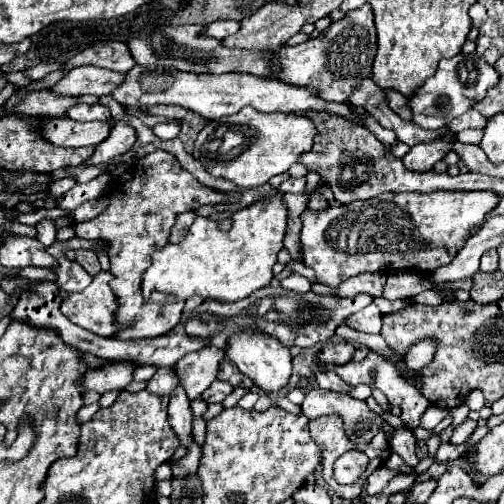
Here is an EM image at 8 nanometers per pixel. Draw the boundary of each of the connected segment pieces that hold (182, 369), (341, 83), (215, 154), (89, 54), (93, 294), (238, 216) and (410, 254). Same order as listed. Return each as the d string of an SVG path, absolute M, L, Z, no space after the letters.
M205 347L203 351L187 353L183 359L177 361L175 373L189 401L201 397L201 393L217 379L217 365L221 363L223 357L225 353L221 349Z
M371 5L349 11L341 21L331 23L319 37L295 47L281 47L271 57L271 65L279 65L279 81L287 85L313 87L325 101L345 103L363 79L371 77L373 59L377 53L377 37L373 25Z
M243 107L235 115L209 121L199 131L191 155L213 177L223 177L239 189L249 189L267 183L273 175L285 173L297 161L297 155L311 149L315 133L315 125L303 115L259 113L253 107Z
M99 41L87 47L85 51L77 53L71 57L65 65L65 69L79 67L79 65L95 65L95 67L105 67L111 71L123 71L127 73L133 65L135 59L131 57L129 49L121 41Z
M101 269L87 289L69 295L61 303L61 313L83 329L89 329L103 337L111 337L115 333L115 295L109 287L111 279L113 273Z
M271 197L271 199L263 199L257 201L255 205L237 211L233 217L233 227L227 233L221 233L217 229L217 223L205 217L197 217L195 223L191 225L187 237L177 243L177 245L167 245L159 251L155 251L151 257L151 267L145 271L143 275L143 283L141 283L141 291L143 291L143 299L149 299L149 295L153 291L161 291L167 295L175 295L179 299L189 299L193 295L199 295L203 299L213 299L213 301L241 301L247 299L253 291L267 287L273 273L273 265L277 263L277 253L283 247L283 235L285 235L285 227L287 227L287 207L279 197Z
M431 191L431 193L383 193L381 197L373 197L373 199L367 199L367 201L355 201L355 203L349 203L349 205L335 205L335 207L329 207L329 209L323 209L323 211L311 211L311 209L305 209L301 213L301 221L303 221L303 227L301 227L301 249L303 249L303 263L309 265L313 271L315 271L315 277L317 277L317 283L323 283L331 289L337 289L345 279L349 277L355 277L359 273L365 273L365 271L385 271L385 273L391 273L391 271L403 271L403 269L415 269L415 271L431 271L443 263L449 263L451 261L451 255L457 255L459 247L463 247L469 231L479 225L483 221L483 217L497 205L499 197L493 193L493 191Z

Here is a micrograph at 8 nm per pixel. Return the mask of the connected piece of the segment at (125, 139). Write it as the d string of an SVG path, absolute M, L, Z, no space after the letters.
M115 121L109 137L103 143L99 143L95 147L95 153L85 163L81 163L81 165L83 167L101 165L101 163L109 161L111 157L127 153L133 145L135 145L135 129L129 127L125 121Z

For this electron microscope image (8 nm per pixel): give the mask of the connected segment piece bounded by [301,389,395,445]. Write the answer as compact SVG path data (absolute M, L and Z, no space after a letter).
M311 389L307 391L301 409L303 415L309 419L323 417L323 415L339 415L345 423L347 437L357 445L363 445L365 441L373 439L373 435L379 431L383 431L391 439L395 431L385 421L385 417L371 411L365 401L353 399L351 395L343 395L337 391Z

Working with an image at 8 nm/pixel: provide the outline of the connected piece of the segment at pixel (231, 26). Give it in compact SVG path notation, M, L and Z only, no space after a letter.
M213 21L203 25L201 35L203 37L213 37L213 39L225 39L227 35L233 35L239 29L237 21Z

